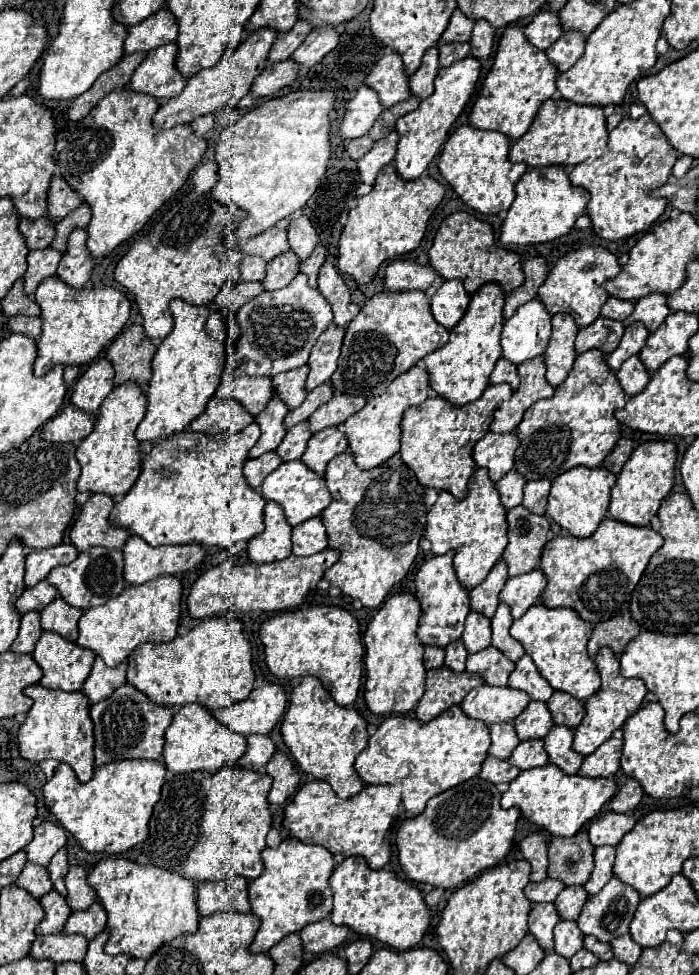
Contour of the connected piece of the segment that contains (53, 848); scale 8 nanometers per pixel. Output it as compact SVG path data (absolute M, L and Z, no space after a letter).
M46 821L46 823L40 823L36 829L34 829L34 839L30 841L30 845L26 847L26 853L28 853L28 859L32 863L38 863L38 865L48 865L50 857L60 849L64 847L66 843L66 833L62 827L58 827L56 823L52 821Z

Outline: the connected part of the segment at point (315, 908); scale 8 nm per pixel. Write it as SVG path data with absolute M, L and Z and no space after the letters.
M286 837L276 849L262 851L264 873L250 881L248 895L252 913L262 919L262 925L250 945L252 953L268 953L288 933L296 933L310 923L322 921L332 911L332 887L328 883L334 869L334 855L320 845L306 845L294 837Z

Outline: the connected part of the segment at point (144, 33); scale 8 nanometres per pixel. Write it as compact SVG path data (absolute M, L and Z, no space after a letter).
M160 9L152 17L144 19L140 25L134 25L128 31L128 39L124 43L124 53L134 51L152 51L158 49L178 37L178 25L172 17L170 9Z

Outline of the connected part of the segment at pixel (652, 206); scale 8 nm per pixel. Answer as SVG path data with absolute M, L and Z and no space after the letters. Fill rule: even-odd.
M648 113L642 115L640 119L624 117L618 123L618 127L610 131L608 149L600 157L596 159L590 157L570 171L570 181L590 191L592 199L586 211L592 219L594 231L608 241L648 231L668 205L668 199L656 197L654 191L662 183L666 183L676 159L678 159L676 149L672 149L672 145L668 143L668 139ZM662 153L664 163L656 163L662 157Z

